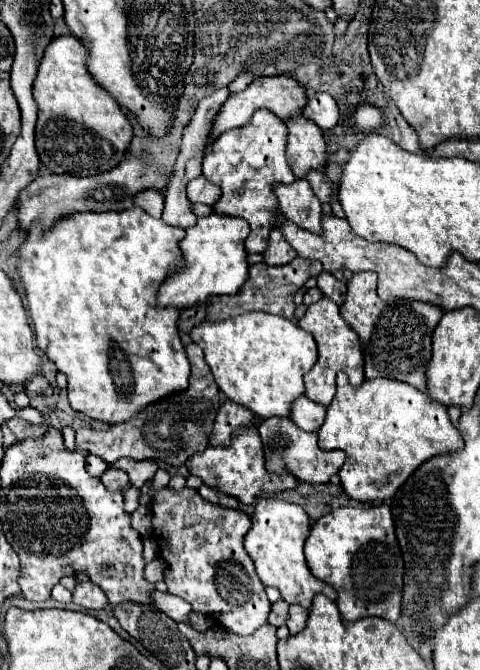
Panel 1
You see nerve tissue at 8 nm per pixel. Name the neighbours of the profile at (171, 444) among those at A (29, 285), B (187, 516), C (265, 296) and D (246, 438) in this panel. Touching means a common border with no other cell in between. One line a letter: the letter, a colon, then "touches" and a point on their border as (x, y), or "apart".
A: touches (150, 404)
B: apart
C: apart
D: touches (194, 455)

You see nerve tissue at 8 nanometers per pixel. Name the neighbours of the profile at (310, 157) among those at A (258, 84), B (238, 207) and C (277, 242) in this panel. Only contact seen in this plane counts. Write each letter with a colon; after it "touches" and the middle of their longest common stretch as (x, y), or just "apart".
A: touches (292, 115)
B: touches (285, 150)
C: apart

